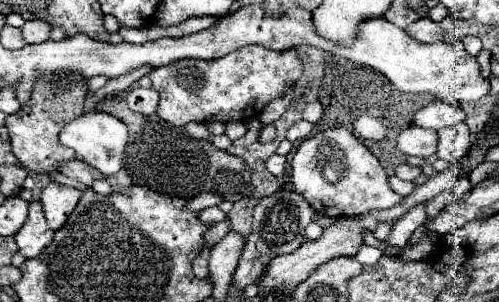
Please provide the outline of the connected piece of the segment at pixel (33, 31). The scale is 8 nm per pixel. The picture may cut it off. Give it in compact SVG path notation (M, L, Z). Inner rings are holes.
M34 19L34 21L26 21L22 25L22 35L24 35L26 43L42 43L42 41L50 39L50 29L52 29L50 23Z

